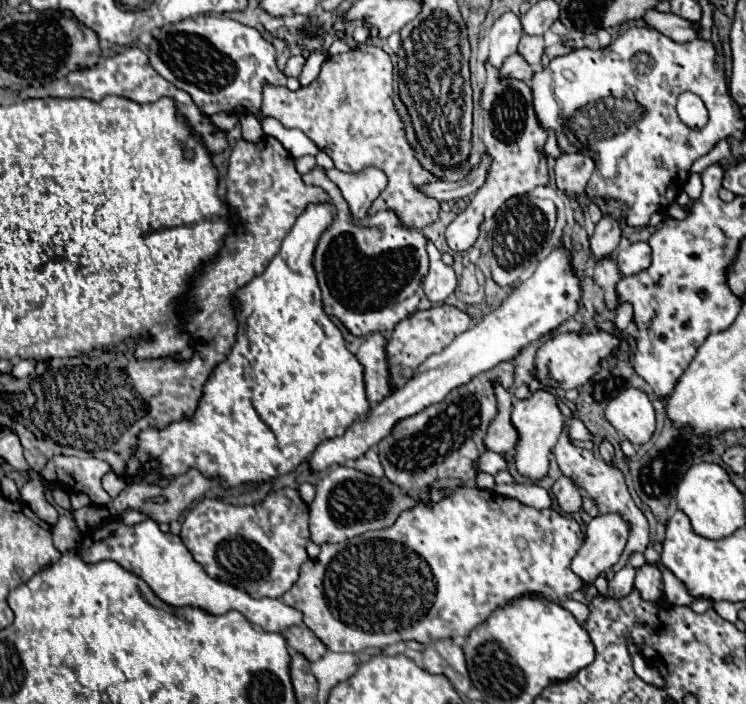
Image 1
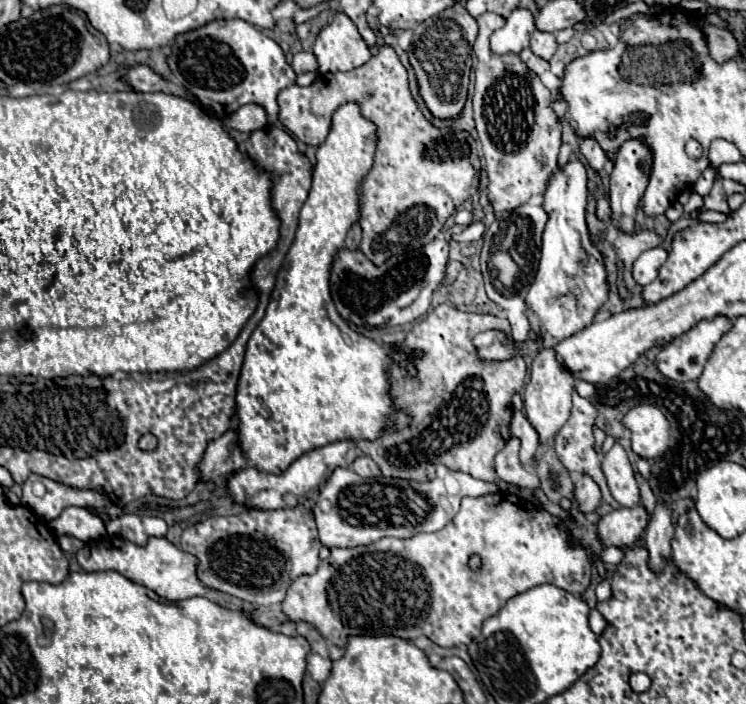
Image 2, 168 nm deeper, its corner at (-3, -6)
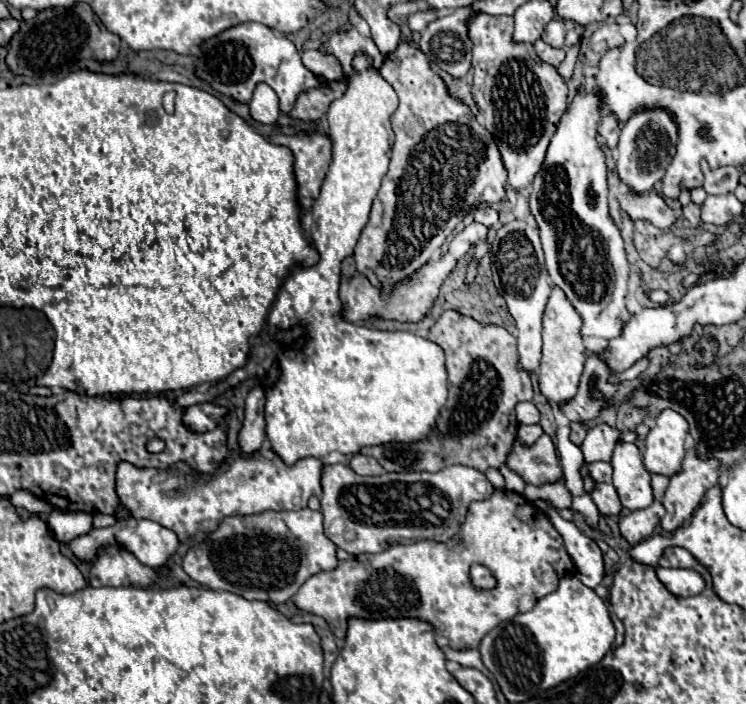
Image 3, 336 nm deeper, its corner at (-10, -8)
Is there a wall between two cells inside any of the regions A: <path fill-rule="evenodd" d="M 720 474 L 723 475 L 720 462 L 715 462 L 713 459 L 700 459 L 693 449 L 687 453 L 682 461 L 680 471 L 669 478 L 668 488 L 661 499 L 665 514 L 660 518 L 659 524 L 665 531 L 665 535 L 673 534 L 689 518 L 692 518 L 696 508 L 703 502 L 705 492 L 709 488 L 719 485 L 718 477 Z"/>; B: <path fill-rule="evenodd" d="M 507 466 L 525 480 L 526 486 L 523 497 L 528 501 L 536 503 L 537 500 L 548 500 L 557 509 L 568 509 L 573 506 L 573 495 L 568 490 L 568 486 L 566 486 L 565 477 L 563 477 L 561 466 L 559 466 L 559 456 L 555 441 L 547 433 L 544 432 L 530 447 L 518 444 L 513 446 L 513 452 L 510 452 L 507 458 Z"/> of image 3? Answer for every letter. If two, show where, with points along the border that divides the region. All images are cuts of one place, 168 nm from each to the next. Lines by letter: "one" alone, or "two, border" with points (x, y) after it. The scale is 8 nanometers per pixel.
A: one
B: two, border (562, 476), (556, 480), (537, 485), (526, 482)

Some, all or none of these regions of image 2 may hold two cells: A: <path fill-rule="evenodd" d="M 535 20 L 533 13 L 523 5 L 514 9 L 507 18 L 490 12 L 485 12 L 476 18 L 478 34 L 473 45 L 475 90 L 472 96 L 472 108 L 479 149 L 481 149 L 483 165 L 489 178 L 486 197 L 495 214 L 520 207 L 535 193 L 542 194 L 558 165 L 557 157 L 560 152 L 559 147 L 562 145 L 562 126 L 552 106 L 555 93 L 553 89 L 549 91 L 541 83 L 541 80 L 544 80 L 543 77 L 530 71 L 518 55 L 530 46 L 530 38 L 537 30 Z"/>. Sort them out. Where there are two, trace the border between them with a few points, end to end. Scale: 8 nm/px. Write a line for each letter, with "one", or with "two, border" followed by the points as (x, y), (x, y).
A: two, border (506, 18), (504, 24), (490, 35), (489, 48), (498, 55), (509, 51), (517, 54)

